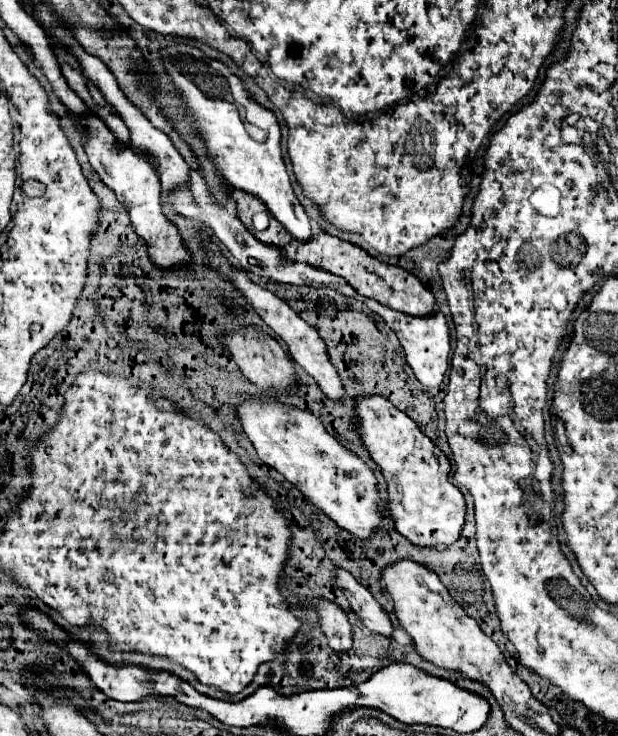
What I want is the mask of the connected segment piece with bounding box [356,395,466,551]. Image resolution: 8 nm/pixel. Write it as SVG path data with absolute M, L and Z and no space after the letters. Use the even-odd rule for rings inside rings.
M380 395L360 397L356 413L360 421L356 433L368 447L374 463L382 467L382 475L388 483L390 515L396 521L396 531L418 547L436 547L440 551L458 541L464 527L466 503L460 489L448 481L448 457L406 413L398 411Z

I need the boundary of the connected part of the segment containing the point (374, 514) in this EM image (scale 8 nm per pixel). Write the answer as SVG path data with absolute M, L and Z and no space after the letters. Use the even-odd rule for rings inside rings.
M276 399L270 403L244 401L244 405L238 407L238 417L258 457L266 465L274 467L284 479L296 485L318 509L334 519L338 527L362 541L372 537L382 521L376 477L360 457L326 433L322 423L310 411L282 405Z

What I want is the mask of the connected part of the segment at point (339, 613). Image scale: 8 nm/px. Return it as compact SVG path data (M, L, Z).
M320 601L318 615L320 615L320 627L328 639L328 645L334 651L348 651L352 647L352 625L346 613L340 609L340 605L330 601Z

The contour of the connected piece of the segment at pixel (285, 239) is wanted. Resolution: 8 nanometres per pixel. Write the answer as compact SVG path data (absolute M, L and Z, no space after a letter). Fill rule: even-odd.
M232 189L232 197L238 203L238 217L240 221L254 233L254 237L260 243L270 243L274 247L280 247L280 251L284 251L284 257L290 263L308 263L316 269L324 269L328 273L334 273L342 279L346 279L346 283L350 283L350 287L354 287L362 297L372 297L382 305L388 305L396 311L408 313L412 317L428 317L432 313L436 313L436 301L434 295L420 283L418 277L414 277L412 273L408 273L402 267L394 267L388 263L382 263L378 259L374 259L372 255L368 255L364 249L352 245L352 243L344 243L338 237L332 237L328 233L320 233L318 239L312 239L308 243L300 243L296 239L292 239L292 235L276 221L270 219L270 227L262 233L258 233L252 225L252 215L258 211L266 211L264 203L260 199L256 199L256 195L252 193L244 193L240 189Z

